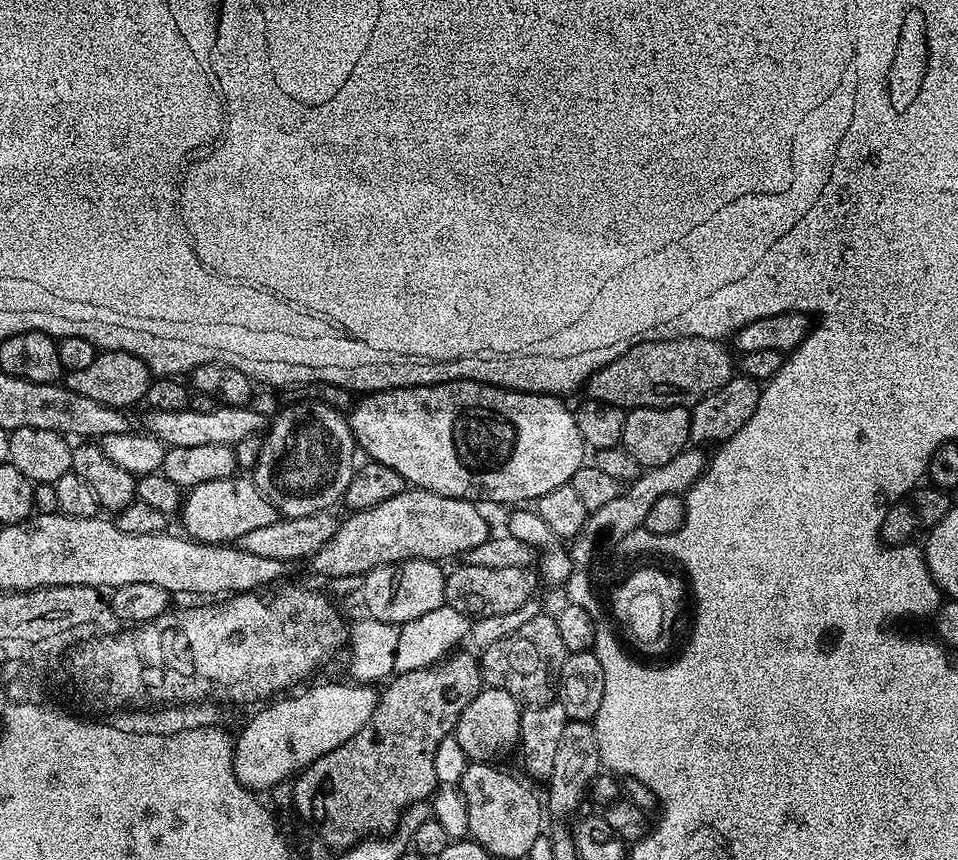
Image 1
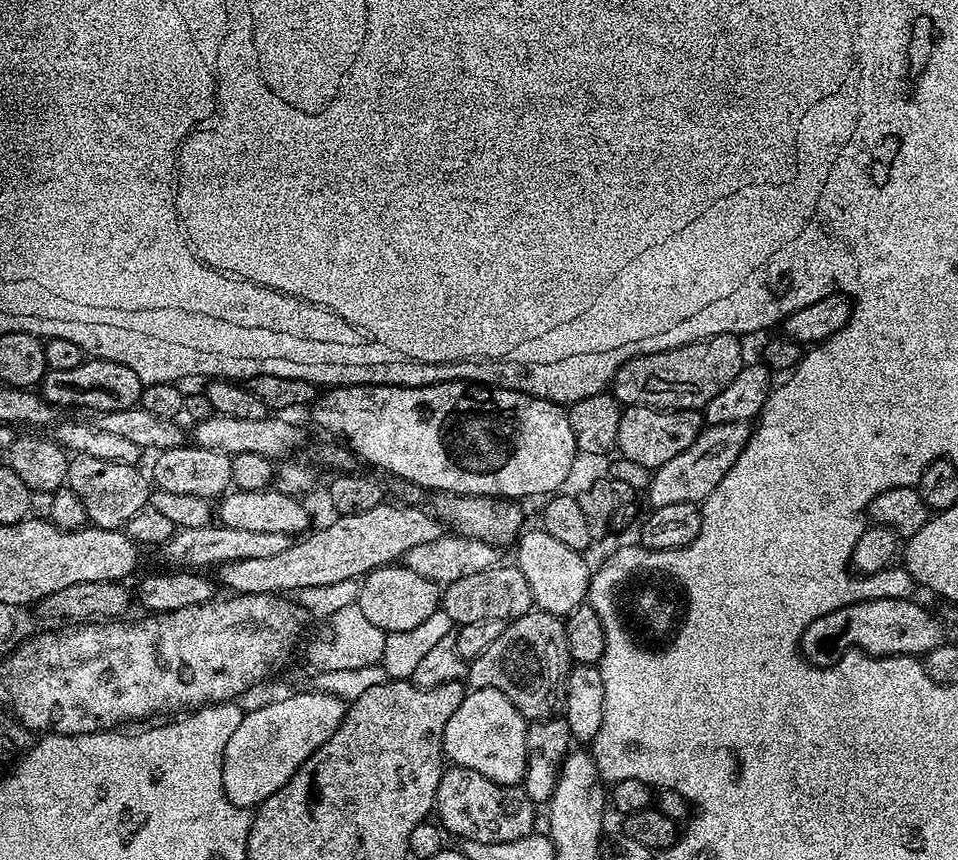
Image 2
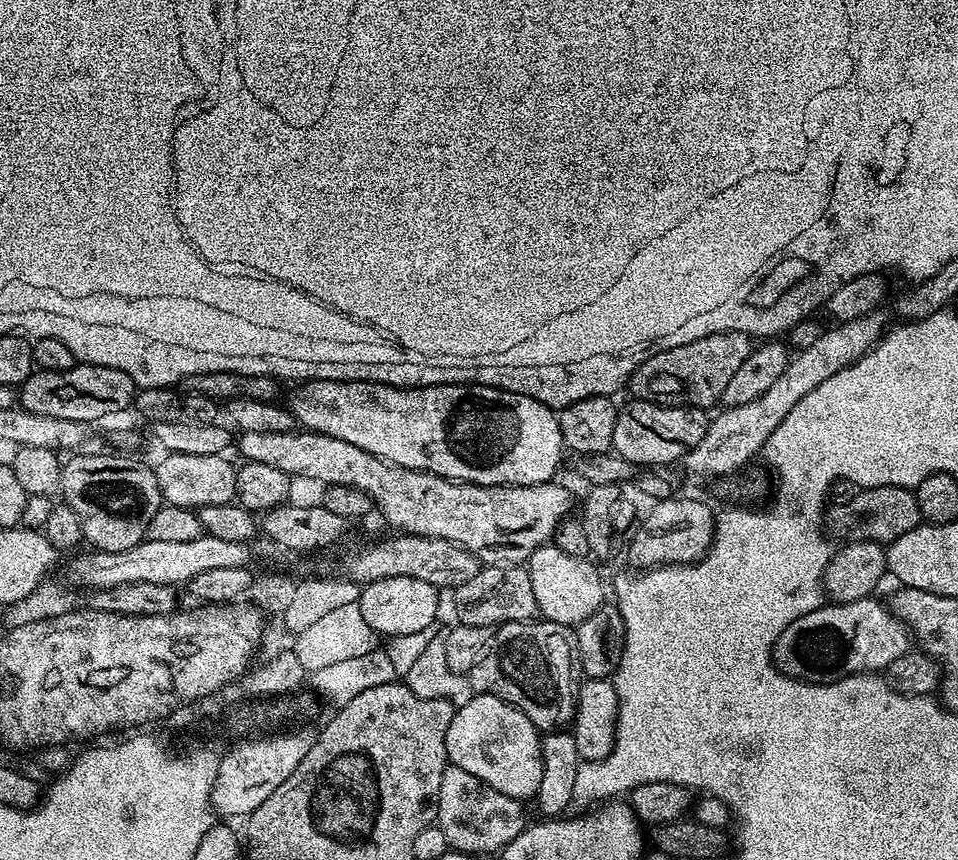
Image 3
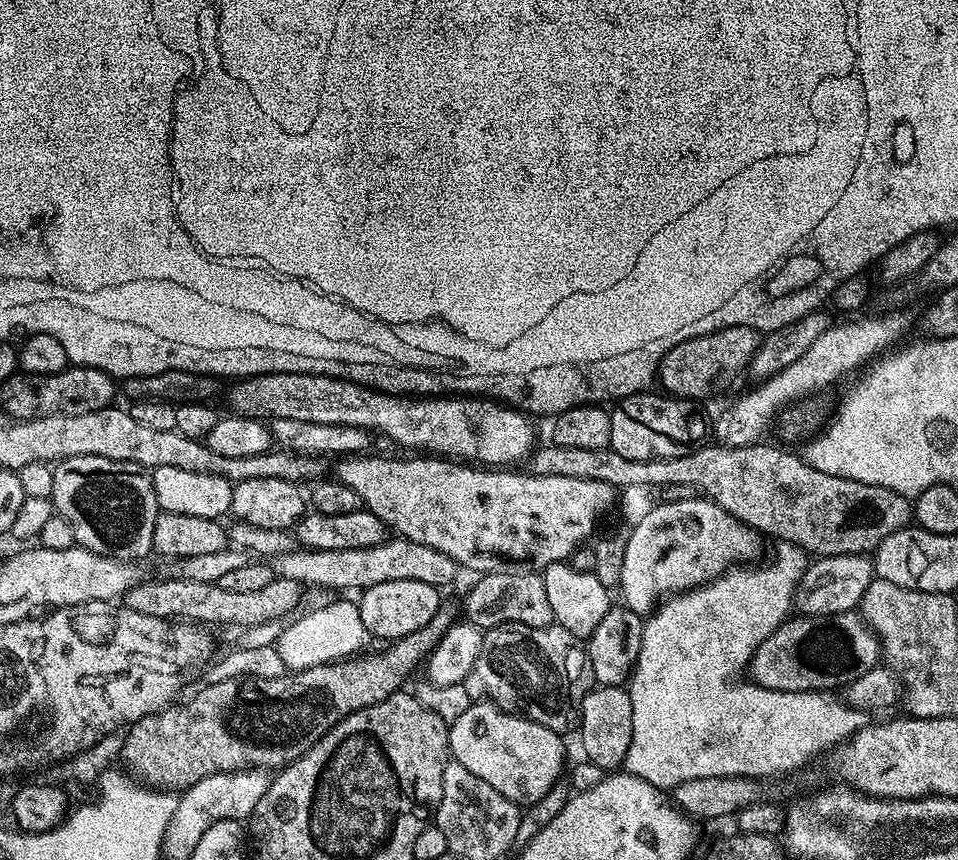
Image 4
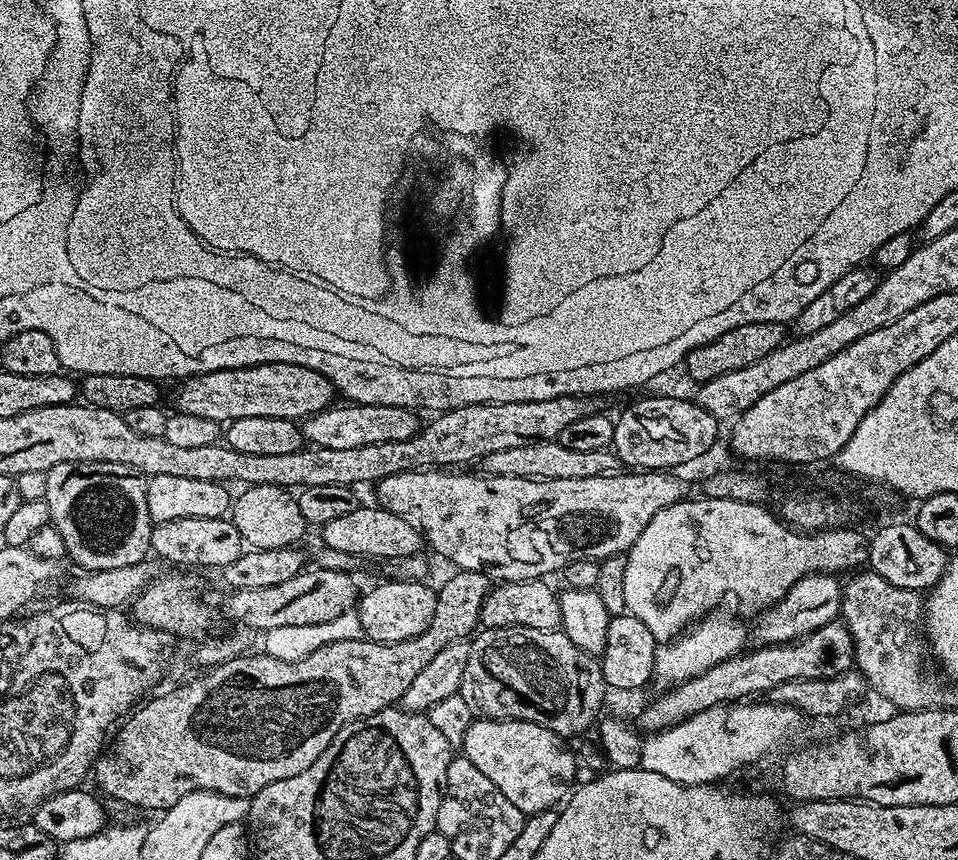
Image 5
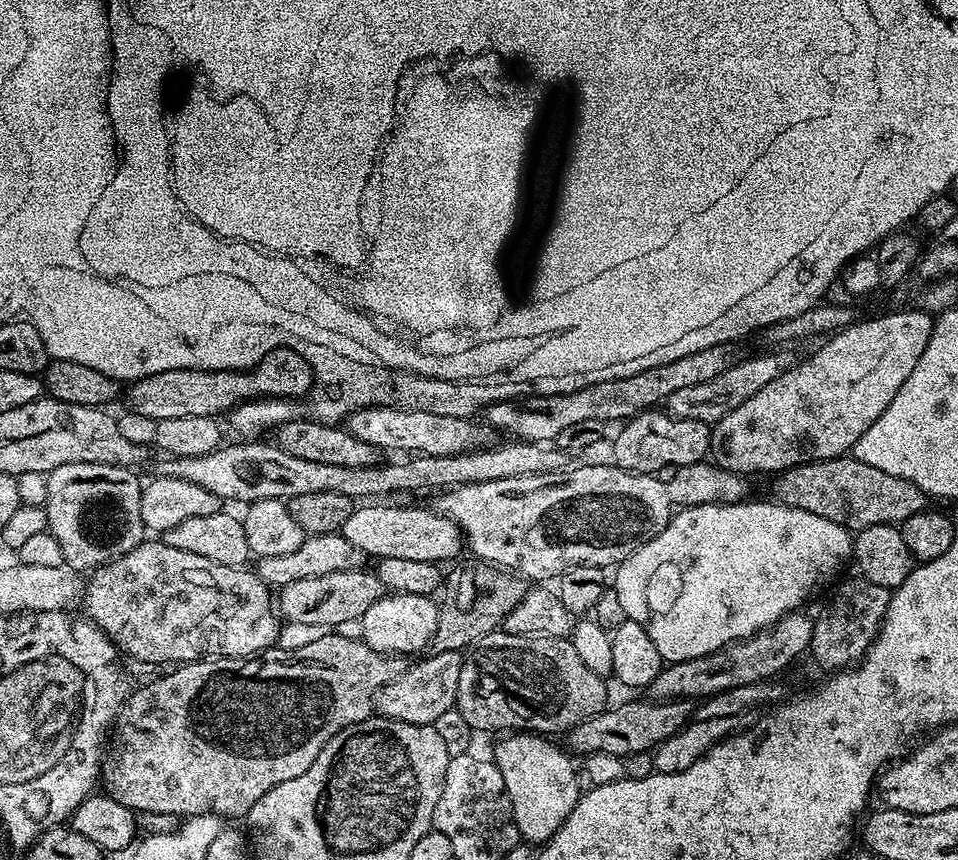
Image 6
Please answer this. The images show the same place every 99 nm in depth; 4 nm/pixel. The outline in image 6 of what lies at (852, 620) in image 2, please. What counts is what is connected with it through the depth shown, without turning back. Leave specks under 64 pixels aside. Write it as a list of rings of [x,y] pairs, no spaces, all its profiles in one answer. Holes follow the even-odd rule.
[[[643,699],[632,700],[629,704],[622,705],[621,708],[609,707],[607,710],[599,712],[597,716],[590,717],[586,722],[574,726],[567,733],[566,739],[569,744],[567,747],[573,753],[580,752],[581,757],[602,752],[629,758],[640,753],[651,753],[657,746],[666,743],[670,737],[677,736],[692,720],[694,704],[691,699]]]

